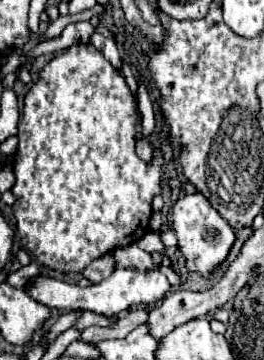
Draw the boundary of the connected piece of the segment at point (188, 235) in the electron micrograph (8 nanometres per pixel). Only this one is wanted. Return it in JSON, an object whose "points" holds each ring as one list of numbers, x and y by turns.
{"points":[[191,193,181,197,173,209,173,231,179,239,179,251,187,257,187,261,191,265,187,265,189,271,197,273,197,275,209,275,229,253,235,235,233,229,229,227,229,223,209,205,207,197,201,197,201,193]]}

